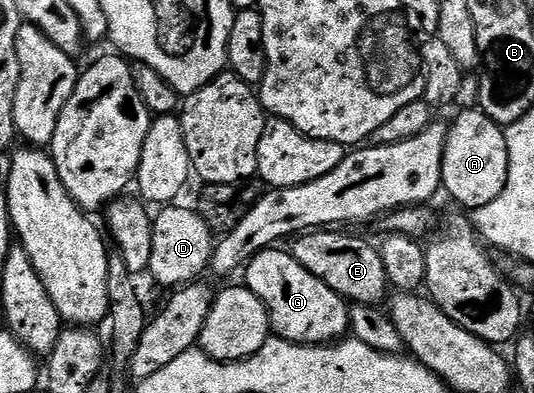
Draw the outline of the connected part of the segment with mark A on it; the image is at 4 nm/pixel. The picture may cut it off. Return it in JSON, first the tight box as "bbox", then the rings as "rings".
{"bbox":[441,110,509,210],"rings":[[[461,110],[456,113],[453,124],[448,125],[449,133],[443,150],[441,186],[444,195],[449,195],[465,210],[487,206],[503,194],[503,186],[509,173],[509,147],[505,128],[480,110]]]}

